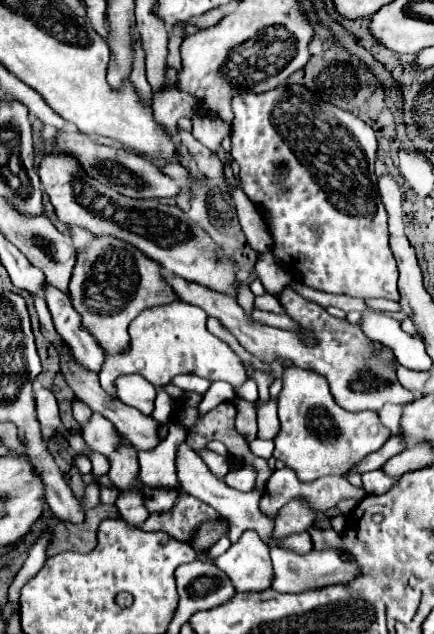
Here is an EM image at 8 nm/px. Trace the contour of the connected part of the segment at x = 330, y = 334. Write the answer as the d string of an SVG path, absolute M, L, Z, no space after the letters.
M166 277L166 281L172 285L172 289L176 291L176 295L182 301L204 309L210 317L216 317L226 329L230 329L230 333L240 341L240 345L246 347L254 357L258 357L266 363L276 361L276 357L280 361L290 359L296 367L304 367L304 369L324 375L330 383L330 391L332 391L336 403L348 411L364 411L364 409L378 411L386 403L406 405L406 403L414 401L412 393L408 389L404 389L394 375L394 361L392 361L394 355L388 347L384 351L372 351L370 341L360 331L360 327L350 325L348 321L330 317L326 313L326 309L300 297L296 291L292 291L288 287L280 293L278 299L280 299L282 307L286 309L286 313L304 327L302 333L318 339L316 347L306 347L300 341L298 331L282 331L282 329L276 329L276 327L270 327L264 323L254 323L254 319L238 305L238 301L228 295L220 295L208 287L190 283L180 277Z

